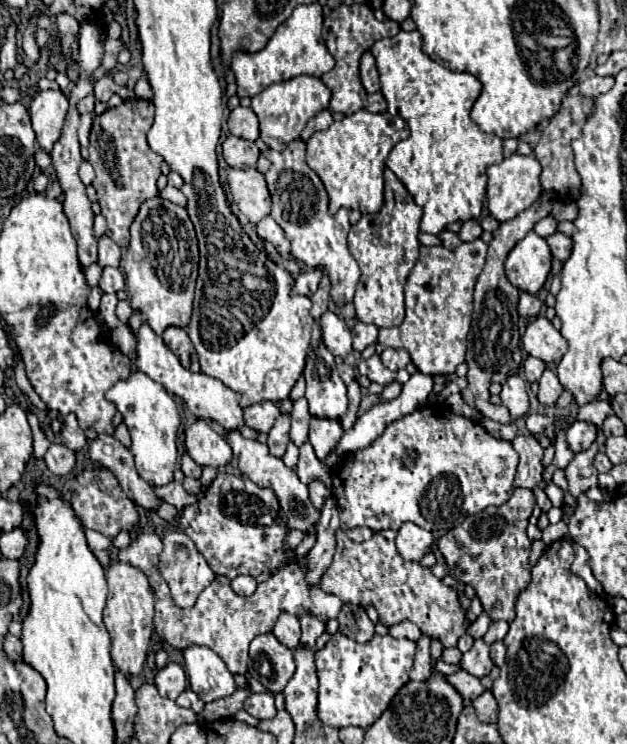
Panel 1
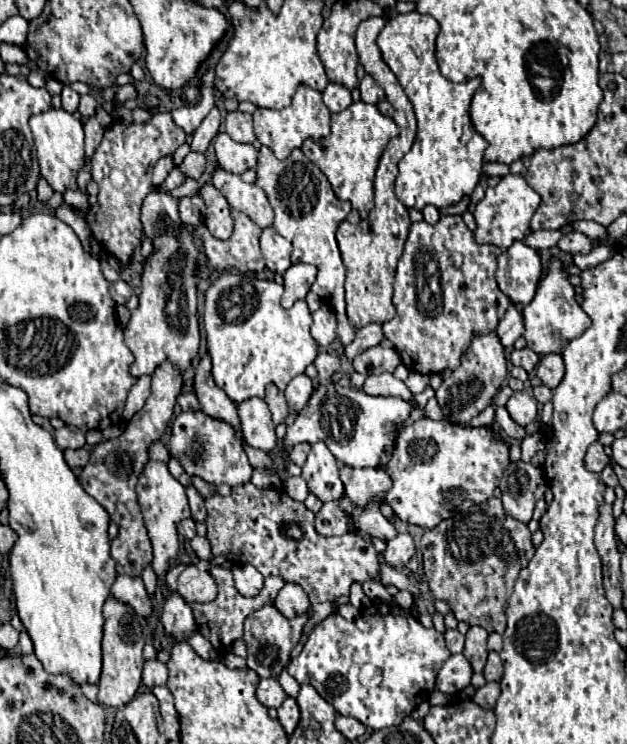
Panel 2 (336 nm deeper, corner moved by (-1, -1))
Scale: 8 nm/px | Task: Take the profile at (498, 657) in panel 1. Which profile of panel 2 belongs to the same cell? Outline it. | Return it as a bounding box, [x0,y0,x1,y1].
[484,651,504,681]

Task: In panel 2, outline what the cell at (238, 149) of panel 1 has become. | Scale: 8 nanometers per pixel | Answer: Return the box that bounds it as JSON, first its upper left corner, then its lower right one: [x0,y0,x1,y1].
[214,133,258,175]

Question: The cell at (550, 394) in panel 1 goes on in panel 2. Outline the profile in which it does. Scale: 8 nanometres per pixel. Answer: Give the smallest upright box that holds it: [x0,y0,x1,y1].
[536,353,564,389]

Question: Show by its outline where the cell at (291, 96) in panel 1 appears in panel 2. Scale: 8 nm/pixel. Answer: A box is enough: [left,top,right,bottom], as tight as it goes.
[254,85,330,159]

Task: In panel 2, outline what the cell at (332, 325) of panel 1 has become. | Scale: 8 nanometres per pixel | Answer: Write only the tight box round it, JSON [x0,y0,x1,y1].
[312,305,336,347]

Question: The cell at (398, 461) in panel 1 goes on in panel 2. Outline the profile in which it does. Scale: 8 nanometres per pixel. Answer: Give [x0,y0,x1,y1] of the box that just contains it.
[386,417,508,529]

